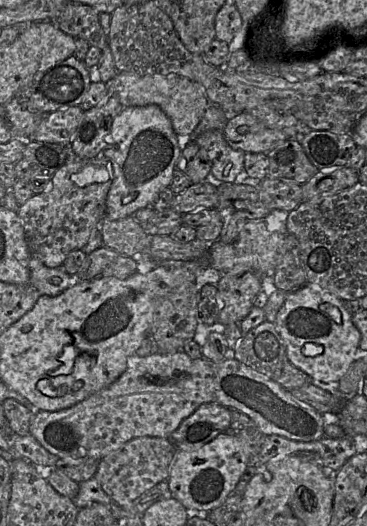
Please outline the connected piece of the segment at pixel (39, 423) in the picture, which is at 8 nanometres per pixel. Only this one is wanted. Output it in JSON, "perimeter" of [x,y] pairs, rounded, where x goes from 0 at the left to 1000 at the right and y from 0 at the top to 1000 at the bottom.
{"perimeter":[[[501,667],[425,669],[349,679],[341,705],[297,734],[229,760],[158,781],[98,781],[82,825],[136,861],[169,871],[278,873],[354,837],[390,829],[463,833],[490,804],[556,766],[586,766],[670,787],[719,827],[757,827],[807,838],[856,838],[886,829],[877,787],[812,762],[787,741],[703,705],[621,677],[599,688],[520,681]]]}

